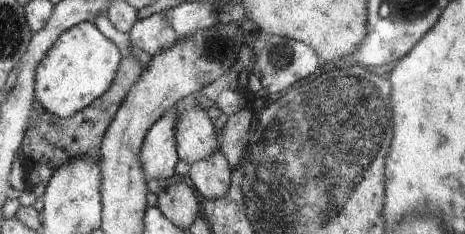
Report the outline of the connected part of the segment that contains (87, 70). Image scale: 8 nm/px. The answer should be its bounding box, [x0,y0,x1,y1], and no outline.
[36,21,120,118]

